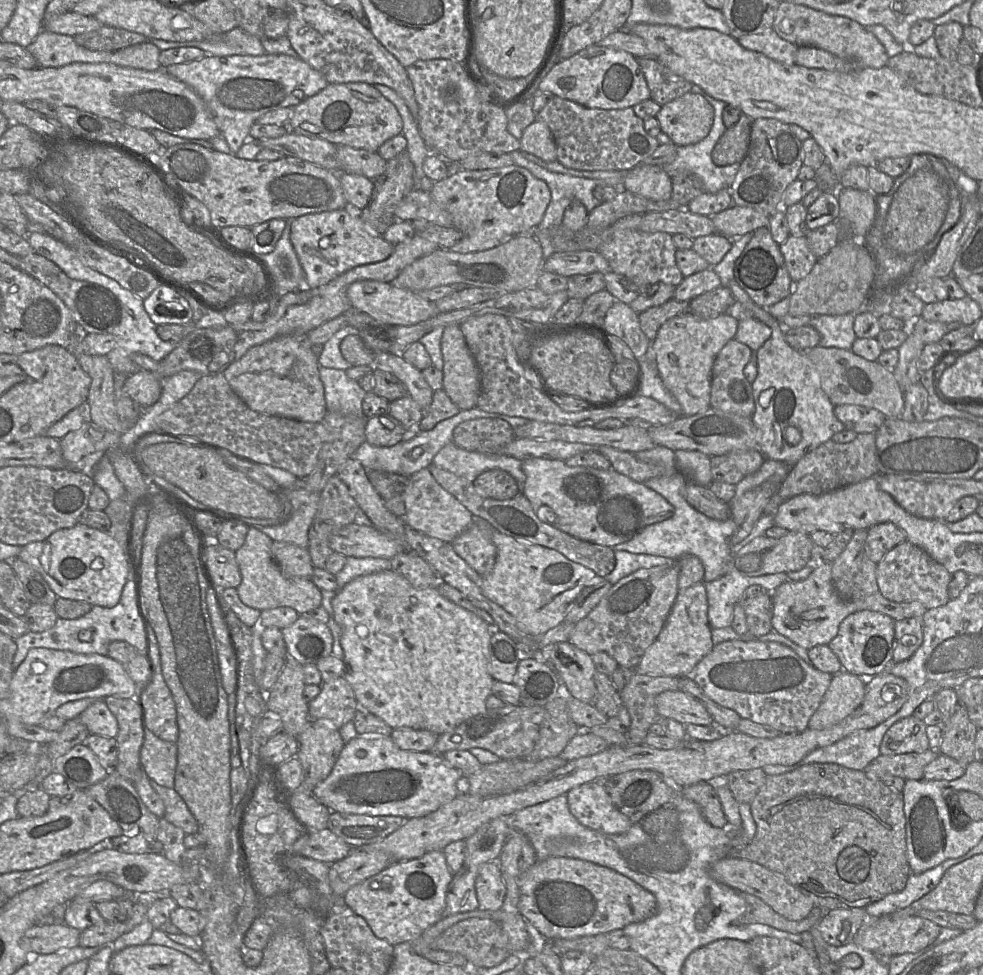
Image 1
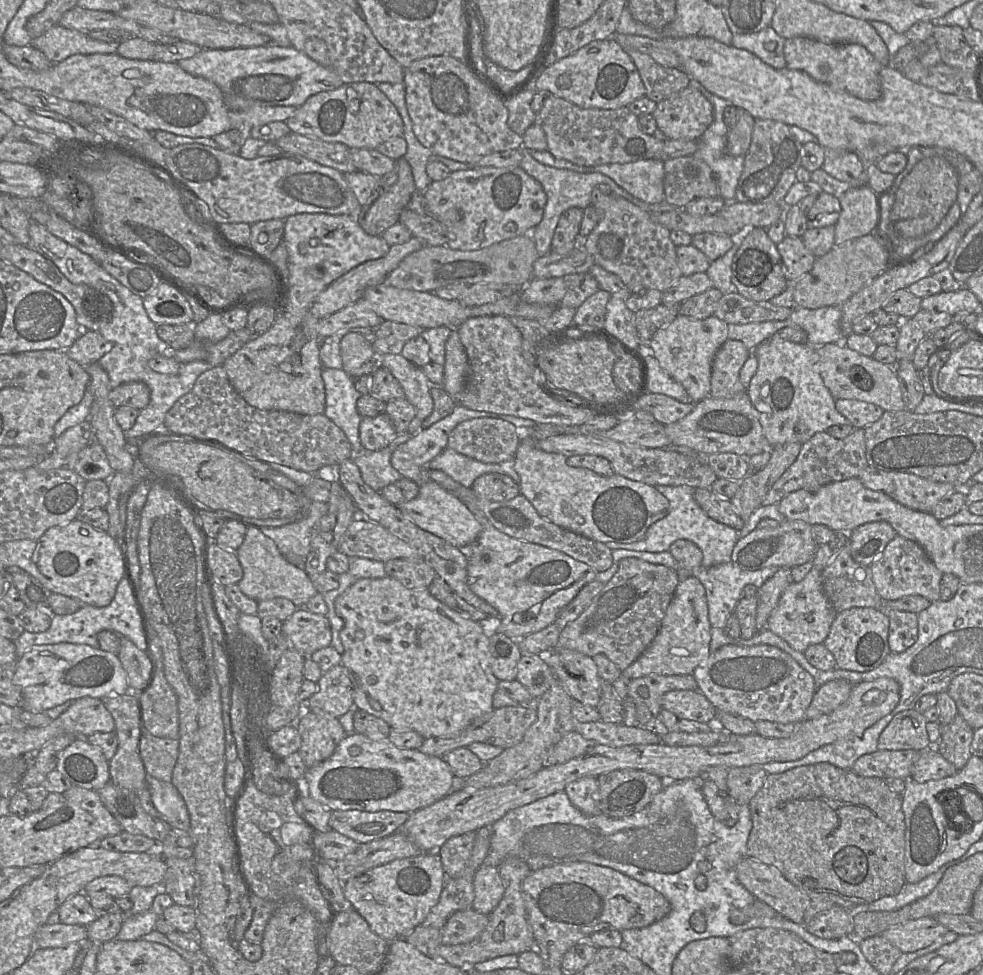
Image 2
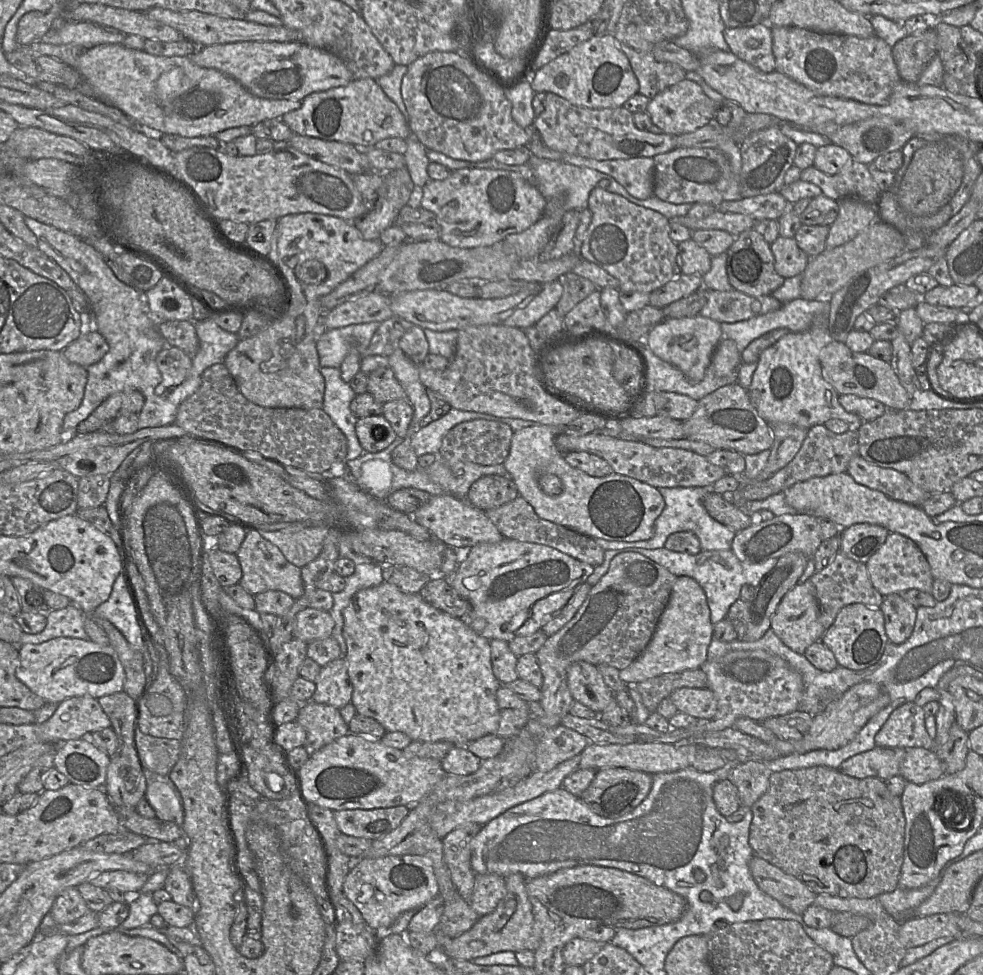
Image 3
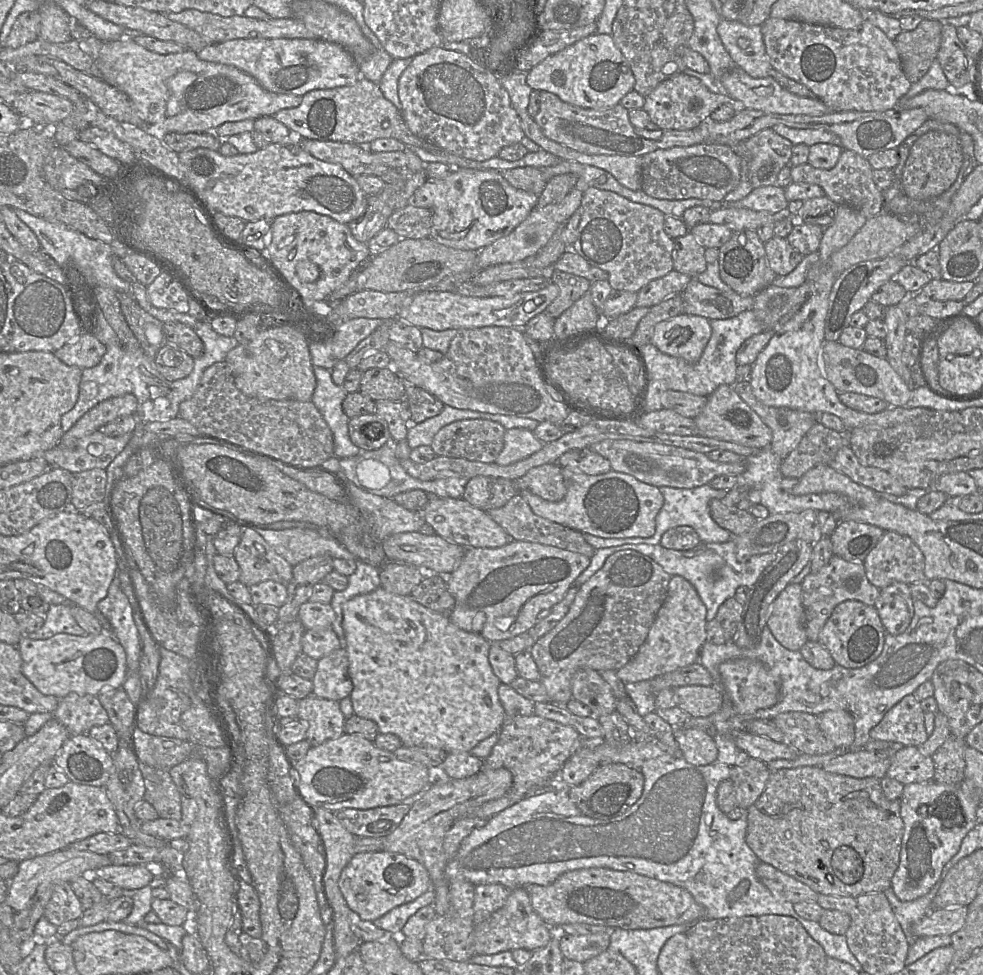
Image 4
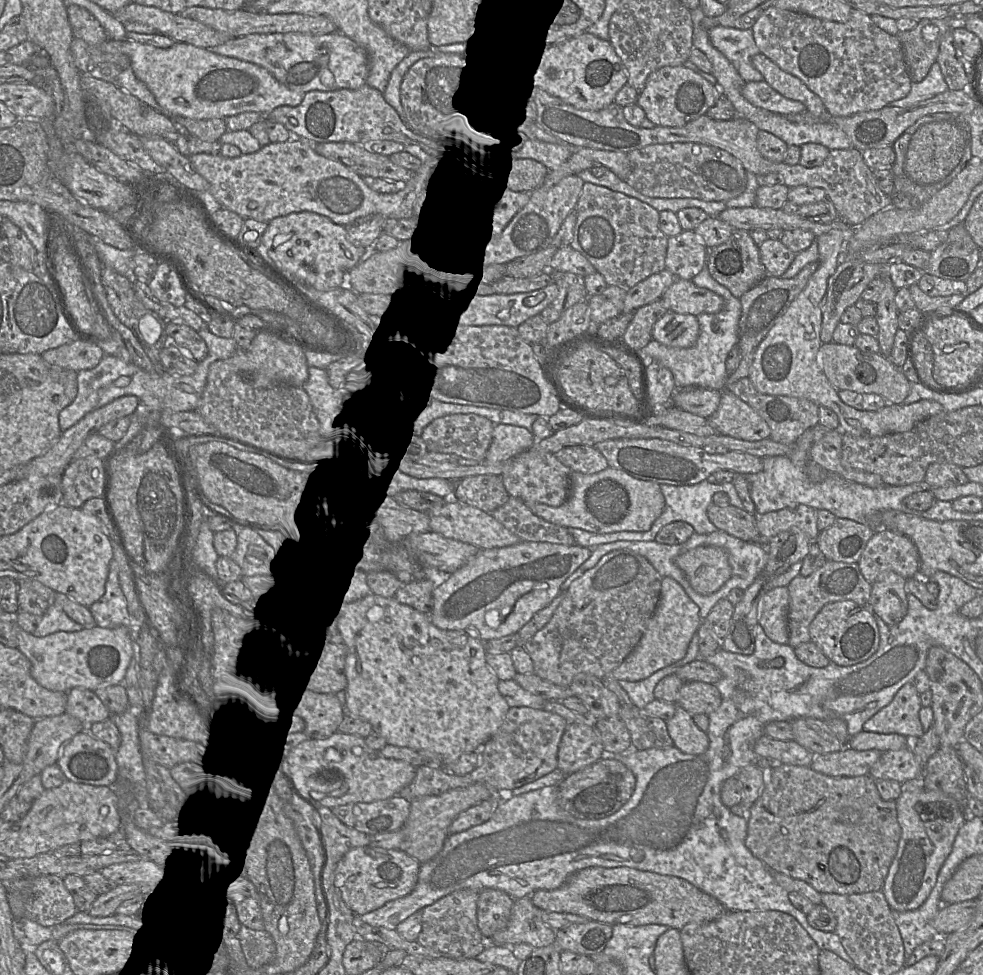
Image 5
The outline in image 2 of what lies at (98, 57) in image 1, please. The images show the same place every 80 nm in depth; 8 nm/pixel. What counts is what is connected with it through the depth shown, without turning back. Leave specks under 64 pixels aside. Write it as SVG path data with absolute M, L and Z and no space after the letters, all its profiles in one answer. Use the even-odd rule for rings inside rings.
M57 24L33 39L31 45L56 64L75 54L116 53L120 44L93 39L83 32Z

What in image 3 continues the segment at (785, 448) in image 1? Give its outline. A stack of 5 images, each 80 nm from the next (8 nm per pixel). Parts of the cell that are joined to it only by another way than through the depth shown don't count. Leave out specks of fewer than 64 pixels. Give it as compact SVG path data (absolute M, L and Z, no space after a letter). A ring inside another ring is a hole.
M817 315L810 328L803 332L789 332L759 356L748 393L753 406L768 424L786 423L810 429L829 419L843 420L858 427L862 420L847 412L839 403L839 394L826 379L819 361L819 353L830 341L828 319Z

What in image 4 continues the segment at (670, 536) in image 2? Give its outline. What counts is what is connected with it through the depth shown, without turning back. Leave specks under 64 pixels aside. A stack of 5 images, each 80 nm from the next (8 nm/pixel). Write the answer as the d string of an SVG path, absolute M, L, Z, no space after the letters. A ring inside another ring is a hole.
M709 484L688 489L663 486L659 487L659 490L663 495L664 503L656 516L655 533L651 537L602 538L589 533L582 533L585 540L596 550L600 548L620 546L627 543L657 545L660 544L660 540L664 532L678 526L692 527L697 532L699 539L703 543L723 543L732 539L731 533L728 530L721 528L712 519L709 511L709 502L715 498L721 500L728 490L714 489Z

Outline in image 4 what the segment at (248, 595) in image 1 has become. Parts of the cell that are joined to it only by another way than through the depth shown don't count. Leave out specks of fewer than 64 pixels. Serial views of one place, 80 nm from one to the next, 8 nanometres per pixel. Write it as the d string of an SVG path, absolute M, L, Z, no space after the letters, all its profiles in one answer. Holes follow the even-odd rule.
M246 528L233 557L240 568L239 581L247 587L272 580L287 585L293 577L293 566L253 528Z

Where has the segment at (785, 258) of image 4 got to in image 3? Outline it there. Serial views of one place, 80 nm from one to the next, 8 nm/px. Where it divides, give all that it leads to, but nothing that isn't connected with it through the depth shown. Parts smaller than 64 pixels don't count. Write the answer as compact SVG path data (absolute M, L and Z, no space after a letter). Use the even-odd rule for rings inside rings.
M779 236L772 244L775 271L783 278L791 278L803 274L810 260L797 244L794 237Z

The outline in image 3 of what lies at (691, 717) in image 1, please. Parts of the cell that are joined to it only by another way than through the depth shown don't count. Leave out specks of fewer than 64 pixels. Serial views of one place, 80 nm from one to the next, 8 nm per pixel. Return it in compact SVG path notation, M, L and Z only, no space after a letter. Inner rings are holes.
M680 688L669 696L679 712L686 713L696 719L710 719L718 707L713 691L705 688Z

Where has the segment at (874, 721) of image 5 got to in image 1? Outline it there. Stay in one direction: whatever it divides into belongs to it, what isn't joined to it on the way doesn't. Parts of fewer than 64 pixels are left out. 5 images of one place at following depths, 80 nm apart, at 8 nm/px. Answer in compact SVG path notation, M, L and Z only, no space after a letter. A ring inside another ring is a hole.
M909 716L895 722L885 733L880 753L894 756L907 753L923 753L930 749L924 720Z

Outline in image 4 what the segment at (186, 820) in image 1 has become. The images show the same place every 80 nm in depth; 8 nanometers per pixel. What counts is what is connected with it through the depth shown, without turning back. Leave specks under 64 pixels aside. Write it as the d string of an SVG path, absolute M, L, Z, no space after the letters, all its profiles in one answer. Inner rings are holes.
M139 762L144 779L144 800L157 811L159 818L182 819L181 796L169 772Z

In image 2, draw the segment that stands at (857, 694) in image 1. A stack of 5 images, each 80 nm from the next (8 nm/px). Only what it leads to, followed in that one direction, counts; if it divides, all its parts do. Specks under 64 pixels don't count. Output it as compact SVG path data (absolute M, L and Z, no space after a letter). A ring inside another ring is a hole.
M832 680L818 687L806 712L807 719L829 714L850 696L853 685L846 680Z

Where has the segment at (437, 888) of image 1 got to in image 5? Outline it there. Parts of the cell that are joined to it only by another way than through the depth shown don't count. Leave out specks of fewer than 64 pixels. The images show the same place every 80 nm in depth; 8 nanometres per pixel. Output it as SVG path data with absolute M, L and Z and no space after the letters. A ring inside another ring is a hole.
M357 847L337 863L334 885L353 914L364 915L411 893L417 883L420 865L418 860L401 850Z

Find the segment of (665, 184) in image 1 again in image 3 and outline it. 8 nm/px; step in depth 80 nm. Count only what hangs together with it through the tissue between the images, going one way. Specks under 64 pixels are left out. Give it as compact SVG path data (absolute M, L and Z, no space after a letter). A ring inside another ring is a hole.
M562 153L562 161L613 177L631 196L644 200L654 194L654 160L651 157L594 160Z

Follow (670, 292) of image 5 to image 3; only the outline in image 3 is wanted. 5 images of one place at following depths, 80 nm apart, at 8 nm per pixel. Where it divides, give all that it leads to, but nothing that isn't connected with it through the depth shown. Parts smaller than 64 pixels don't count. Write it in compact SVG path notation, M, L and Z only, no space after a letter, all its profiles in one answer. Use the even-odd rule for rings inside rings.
M732 289L728 292L706 290L706 304L700 316L719 323L735 323L776 311L783 305L772 295L750 296Z

